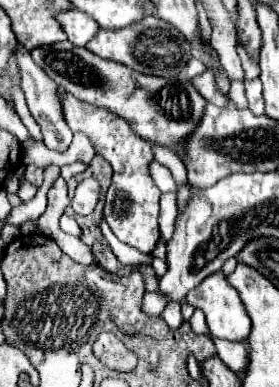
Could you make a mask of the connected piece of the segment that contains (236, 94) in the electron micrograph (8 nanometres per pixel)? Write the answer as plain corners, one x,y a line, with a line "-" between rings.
232,81
229,90
229,103
234,104
240,109
248,107
248,101
245,97
245,89
243,83

